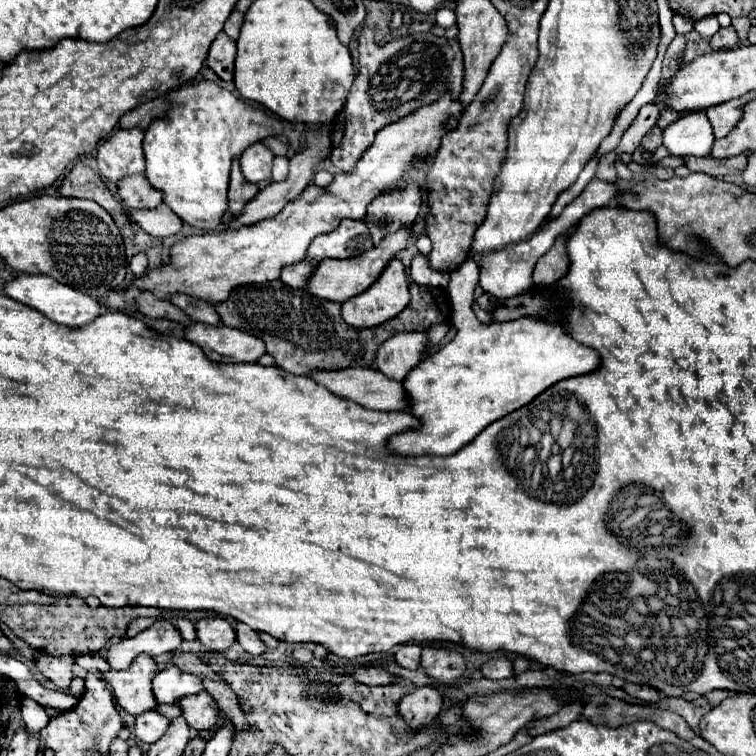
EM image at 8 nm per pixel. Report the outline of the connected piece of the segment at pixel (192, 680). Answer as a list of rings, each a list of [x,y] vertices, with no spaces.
[[[168,665],[160,673],[156,673],[156,677],[152,681],[152,689],[154,689],[154,695],[160,703],[172,703],[172,701],[178,701],[186,695],[200,693],[202,683],[198,681],[198,677],[184,673],[174,665]]]

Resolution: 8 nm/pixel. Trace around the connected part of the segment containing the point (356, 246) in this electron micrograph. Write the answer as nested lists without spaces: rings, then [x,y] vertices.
[[[342,221],[332,233],[320,235],[308,249],[308,259],[320,263],[322,259],[346,259],[356,257],[372,249],[372,239],[364,221]]]

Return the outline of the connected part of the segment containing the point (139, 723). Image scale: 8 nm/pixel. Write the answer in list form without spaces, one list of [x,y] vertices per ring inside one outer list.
[[[158,711],[142,713],[135,719],[134,732],[136,739],[140,743],[154,743],[154,741],[158,741],[166,733],[168,725],[170,725],[170,721],[164,715],[160,715]]]

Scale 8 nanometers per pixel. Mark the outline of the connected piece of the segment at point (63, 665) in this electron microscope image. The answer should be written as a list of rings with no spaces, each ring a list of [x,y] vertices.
[[[46,653],[34,661],[40,673],[44,673],[58,689],[64,689],[64,691],[70,689],[70,683],[74,679],[72,663],[74,663],[74,657],[52,657]]]

